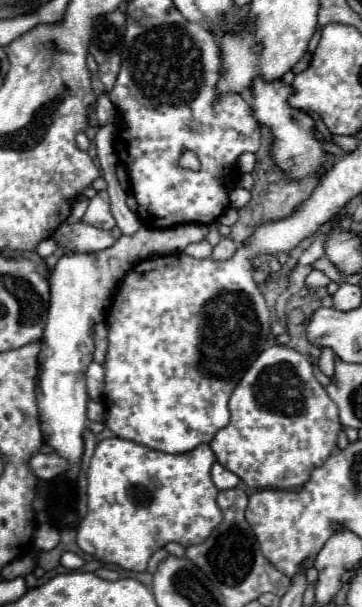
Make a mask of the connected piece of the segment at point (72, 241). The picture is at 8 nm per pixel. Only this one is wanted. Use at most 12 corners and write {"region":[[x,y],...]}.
{"region":[[62,224],[54,240],[68,252],[96,252],[116,240],[88,224]]}

